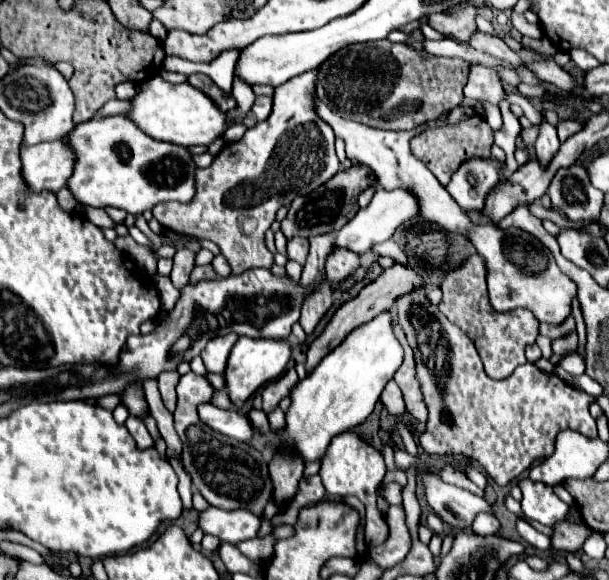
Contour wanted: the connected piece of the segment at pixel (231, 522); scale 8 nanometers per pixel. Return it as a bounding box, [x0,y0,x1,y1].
[199,501,279,544]

